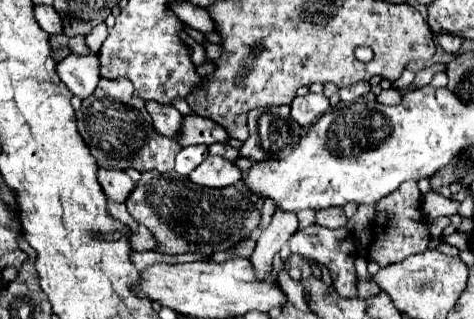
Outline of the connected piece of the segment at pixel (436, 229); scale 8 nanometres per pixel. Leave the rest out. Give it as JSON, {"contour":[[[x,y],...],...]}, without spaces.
{"contour":[[[448,216],[434,219],[429,226],[431,236],[434,238],[440,237],[444,229],[450,224],[450,222],[451,221]]]}

